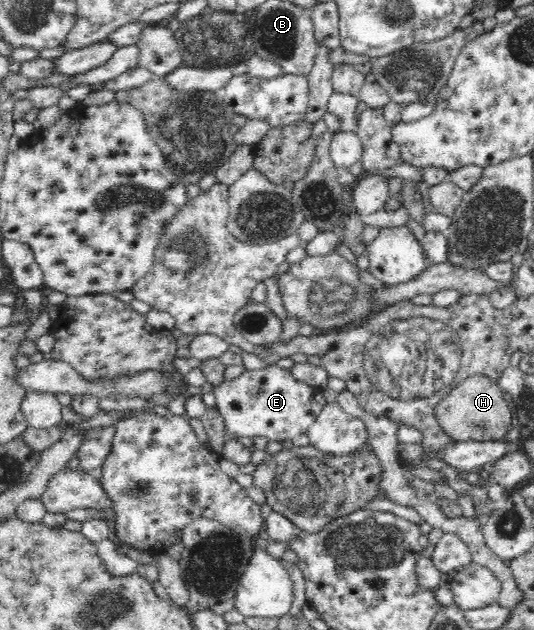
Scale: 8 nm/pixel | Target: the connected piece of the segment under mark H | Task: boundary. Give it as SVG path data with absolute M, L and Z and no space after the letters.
M484 375L469 376L458 386L451 388L450 392L436 405L434 416L440 428L454 441L500 441L514 426L512 405L505 392L497 382Z

